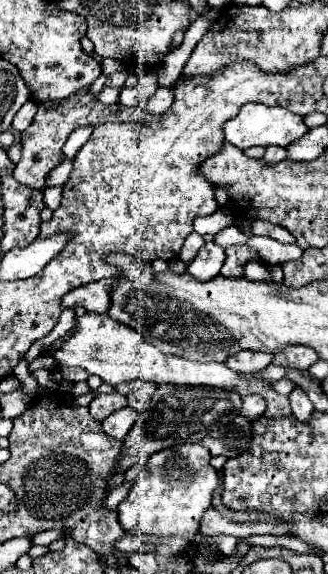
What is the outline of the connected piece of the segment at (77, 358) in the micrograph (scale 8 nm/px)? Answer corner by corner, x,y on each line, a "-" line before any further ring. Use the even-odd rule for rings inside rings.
84,314
80,322
74,326
72,336
52,356
60,366
84,368
88,374
94,374
102,378
102,382
112,386
126,380
146,380
146,382
174,384
174,386
214,386
214,388
234,390
240,396
260,394
268,402
268,410
264,414
266,418
288,418
292,415
290,400
286,396
276,394
270,382
242,380
240,374
232,372
226,364
218,364
218,362
202,364
202,362
190,362
186,358
170,358
162,354
158,348
150,346
144,338
140,338
138,332
130,330
130,326
112,320
108,314

